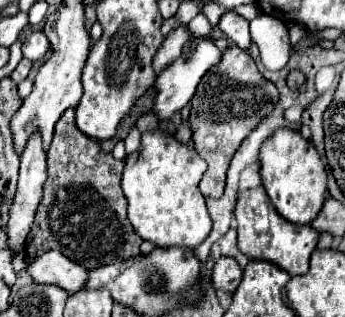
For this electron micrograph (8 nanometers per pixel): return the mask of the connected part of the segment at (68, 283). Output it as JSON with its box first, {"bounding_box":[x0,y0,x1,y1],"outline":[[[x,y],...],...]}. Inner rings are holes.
{"bounding_box":[28,251,86,295],"outline":[[[50,251],[36,257],[28,265],[28,273],[34,279],[34,283],[62,287],[64,291],[68,291],[68,295],[80,291],[86,279],[84,267],[76,267],[76,263],[72,263],[68,257],[60,255],[58,251]]]}

